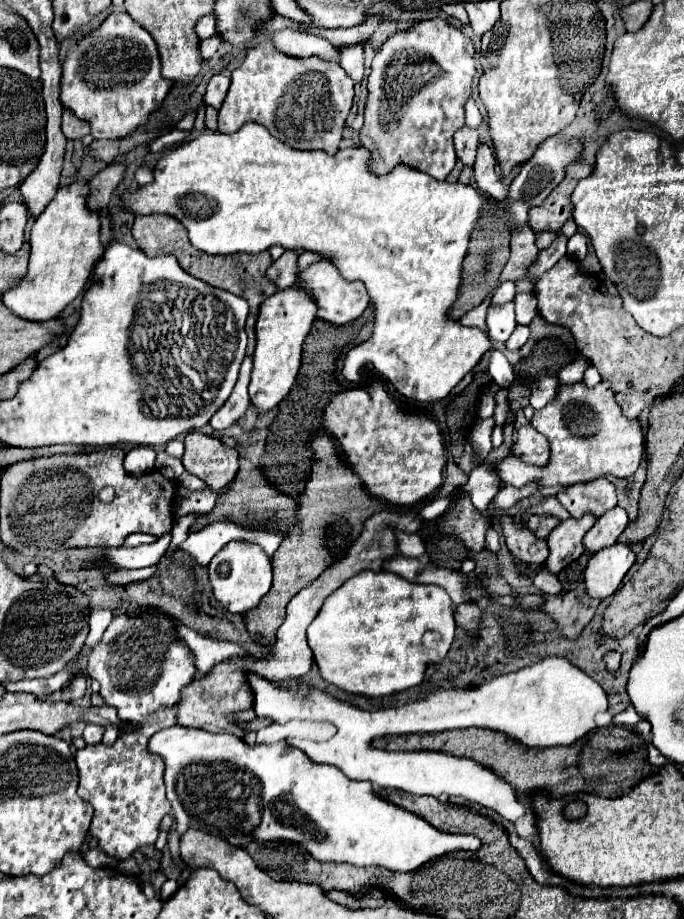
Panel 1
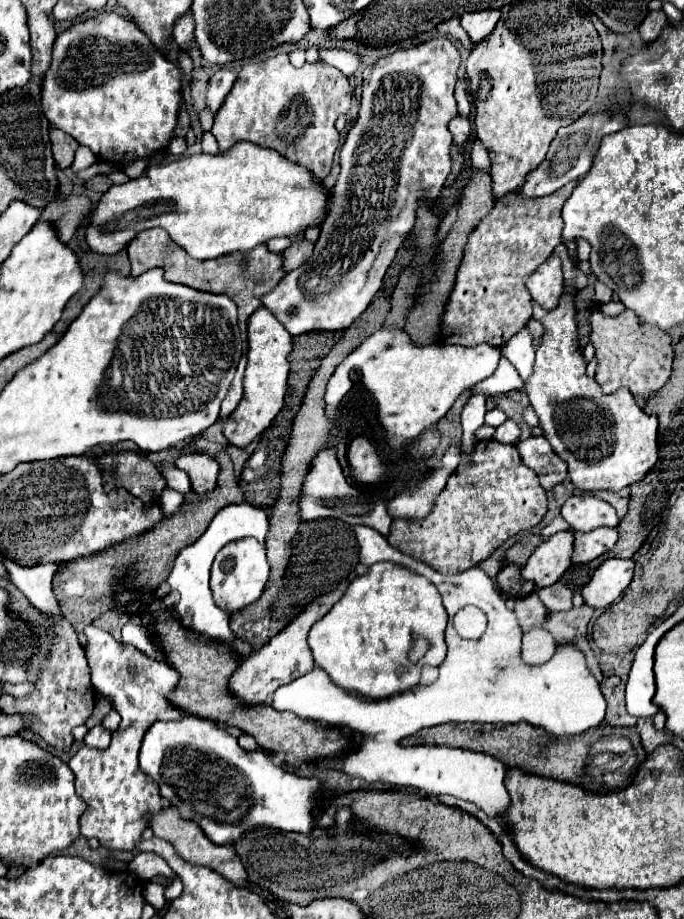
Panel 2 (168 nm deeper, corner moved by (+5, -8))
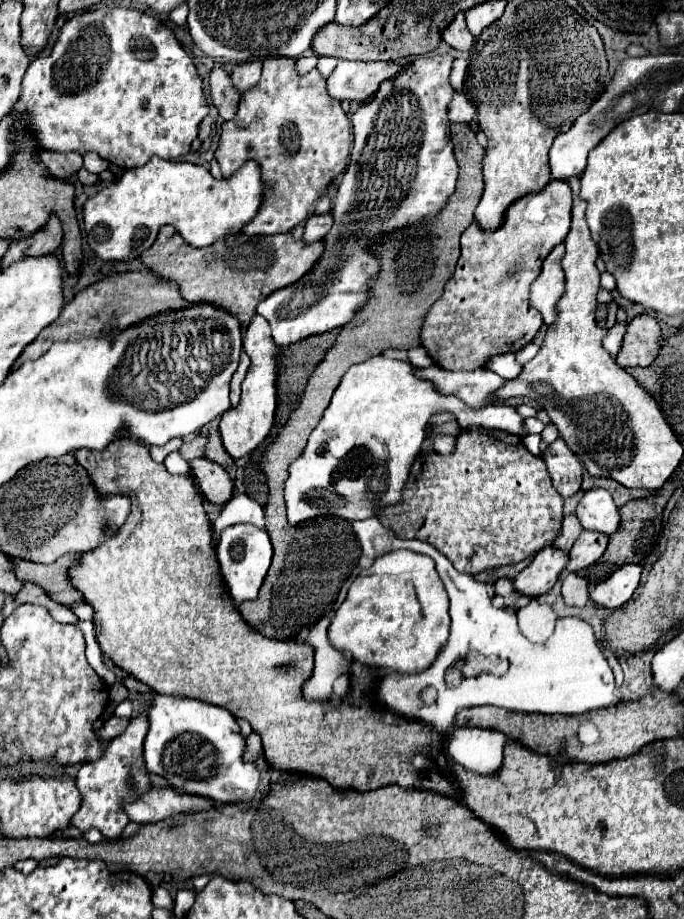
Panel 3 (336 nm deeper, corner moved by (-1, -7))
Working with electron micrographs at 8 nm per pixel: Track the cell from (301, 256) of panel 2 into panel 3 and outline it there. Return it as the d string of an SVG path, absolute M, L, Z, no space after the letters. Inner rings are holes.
M321 213L321 215L313 215L307 219L307 225L305 225L305 235L303 239L307 243L313 243L313 241L319 241L327 235L327 231L331 229L333 225L333 219L331 219L331 213Z

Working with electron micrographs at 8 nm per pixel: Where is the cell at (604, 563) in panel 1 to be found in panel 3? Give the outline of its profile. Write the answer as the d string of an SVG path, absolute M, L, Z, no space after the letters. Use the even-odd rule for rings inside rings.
M623 565L609 579L597 583L591 589L591 599L601 607L617 609L633 597L639 585L639 577L641 577L641 565Z

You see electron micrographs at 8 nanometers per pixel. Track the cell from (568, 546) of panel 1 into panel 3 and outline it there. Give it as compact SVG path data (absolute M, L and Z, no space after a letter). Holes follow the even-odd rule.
M557 547L541 549L533 561L513 579L513 589L525 597L539 597L553 589L559 573L565 569L569 555Z

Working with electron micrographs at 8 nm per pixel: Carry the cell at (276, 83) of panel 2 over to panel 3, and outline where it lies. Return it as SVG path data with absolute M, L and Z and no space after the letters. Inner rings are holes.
M263 59L259 83L241 95L239 111L235 119L223 123L215 149L223 177L231 177L235 169L247 161L255 161L261 169L265 185L263 207L259 207L259 215L243 227L243 233L277 235L305 221L321 191L345 171L351 141L351 121L341 109L341 103L327 95L325 79L317 69L299 75L295 71L295 59Z

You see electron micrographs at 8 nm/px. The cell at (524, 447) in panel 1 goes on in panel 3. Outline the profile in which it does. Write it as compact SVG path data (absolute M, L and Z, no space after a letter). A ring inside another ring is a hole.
M561 438L547 447L543 461L551 473L555 489L563 497L571 497L581 489L583 464Z

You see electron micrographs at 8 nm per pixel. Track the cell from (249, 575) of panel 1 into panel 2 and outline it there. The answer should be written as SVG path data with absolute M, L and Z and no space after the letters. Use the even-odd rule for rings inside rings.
M241 538L241 540L229 542L227 546L221 548L211 568L213 600L217 606L221 606L221 610L229 614L237 612L253 604L263 594L267 580L269 580L269 564L265 558L265 546L253 538Z

